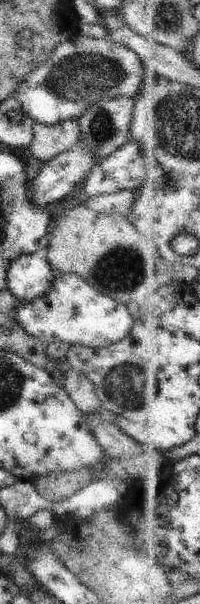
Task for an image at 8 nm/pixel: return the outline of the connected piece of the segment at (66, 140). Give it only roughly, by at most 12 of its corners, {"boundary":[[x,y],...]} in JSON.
{"boundary":[[75,119],[35,123],[29,150],[46,163],[77,146]]}

